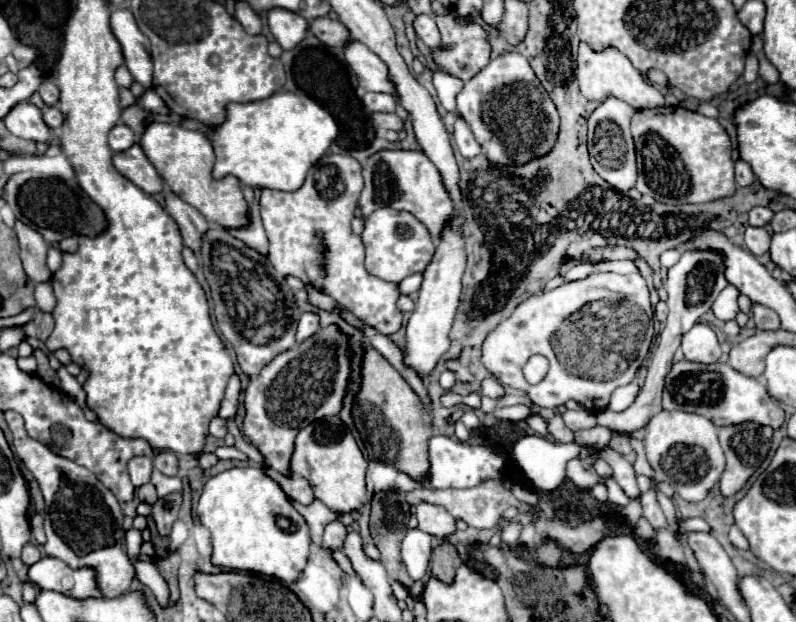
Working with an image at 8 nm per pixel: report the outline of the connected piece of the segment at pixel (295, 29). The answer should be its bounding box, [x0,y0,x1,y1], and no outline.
[267,8,307,50]

